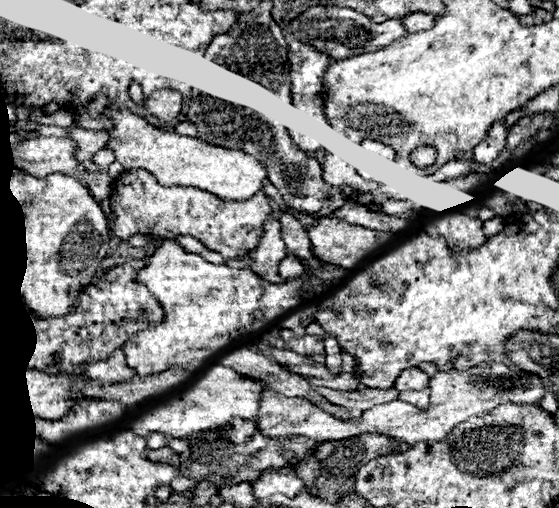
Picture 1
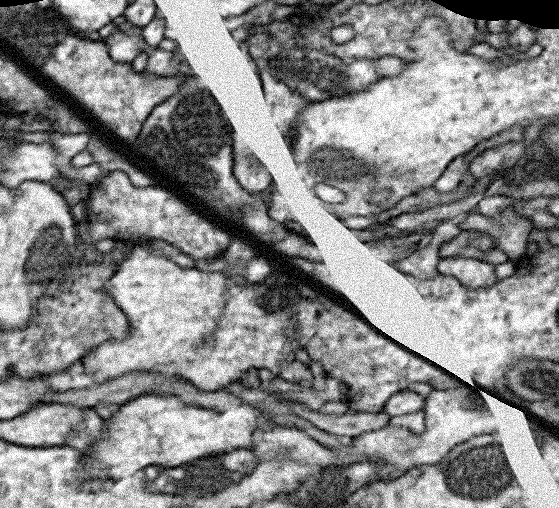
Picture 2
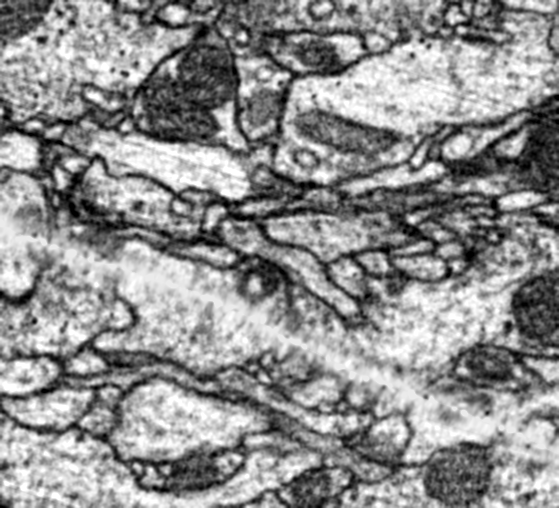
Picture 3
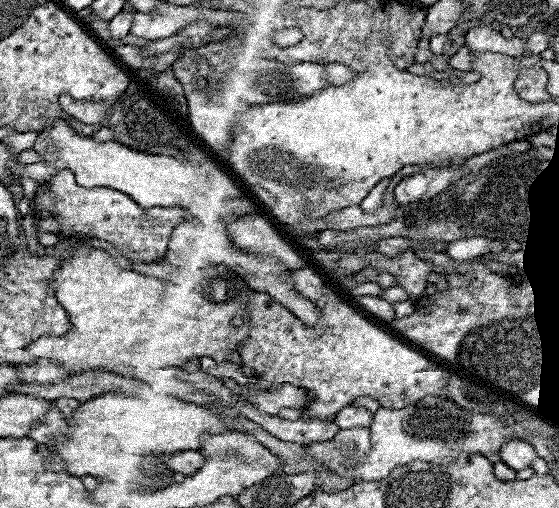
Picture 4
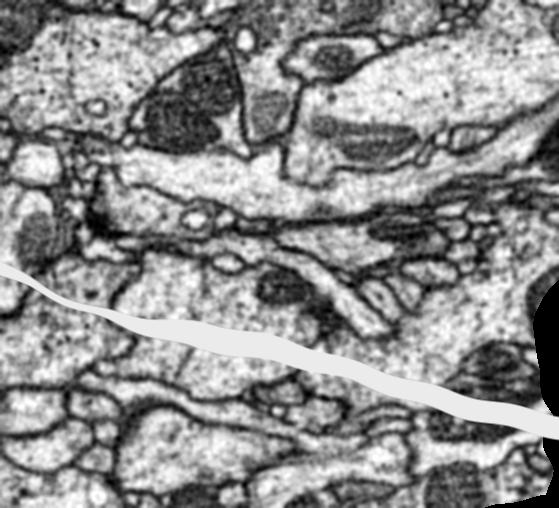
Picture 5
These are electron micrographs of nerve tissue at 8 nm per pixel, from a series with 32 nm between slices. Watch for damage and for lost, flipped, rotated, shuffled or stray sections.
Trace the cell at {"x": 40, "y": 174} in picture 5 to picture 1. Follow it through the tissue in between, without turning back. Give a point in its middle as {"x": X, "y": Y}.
{"x": 39, "y": 156}

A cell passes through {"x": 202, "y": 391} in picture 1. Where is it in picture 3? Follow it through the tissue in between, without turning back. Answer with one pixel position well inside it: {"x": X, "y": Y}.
{"x": 160, "y": 422}

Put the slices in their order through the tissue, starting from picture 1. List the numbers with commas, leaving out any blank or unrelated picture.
1, 2, 4, 3, 5

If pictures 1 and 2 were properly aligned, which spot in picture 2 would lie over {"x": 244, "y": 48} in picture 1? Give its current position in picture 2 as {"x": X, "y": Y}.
{"x": 183, "y": 115}

